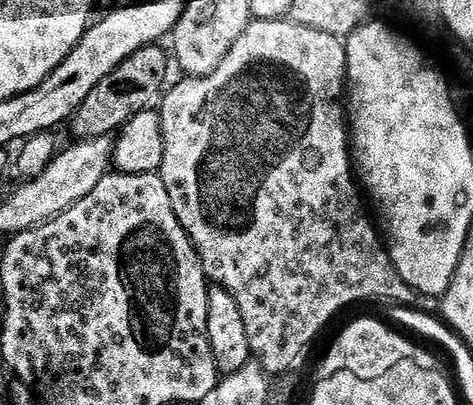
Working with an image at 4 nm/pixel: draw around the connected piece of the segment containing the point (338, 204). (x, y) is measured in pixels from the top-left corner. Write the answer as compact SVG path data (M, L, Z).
M288 18L253 20L215 72L202 78L185 76L181 80L178 86L170 85L159 102L165 144L163 164L159 173L167 188L167 196L171 196L171 208L175 208L179 224L183 224L187 236L193 241L193 247L197 249L201 258L206 279L221 286L235 298L246 324L252 357L266 374L285 376L285 373L304 356L305 349L320 336L321 329L352 302L365 302L368 298L409 302L415 298L415 291L401 279L389 258L386 243L363 201L363 190L355 177L355 163L351 157L351 135L347 125L347 106L343 101L347 94L347 52L342 39L330 33L319 32L316 28L293 23Z

